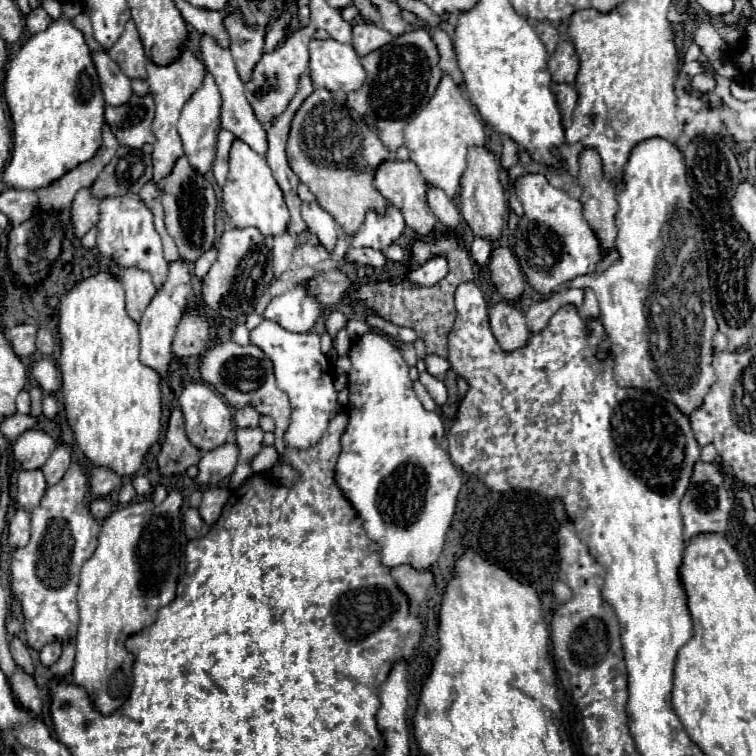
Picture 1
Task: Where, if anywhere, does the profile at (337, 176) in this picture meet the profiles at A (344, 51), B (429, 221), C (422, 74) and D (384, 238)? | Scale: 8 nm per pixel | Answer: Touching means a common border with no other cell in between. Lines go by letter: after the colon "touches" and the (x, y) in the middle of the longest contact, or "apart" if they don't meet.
A: touches (330, 90)
B: touches (374, 182)
C: touches (367, 125)
D: touches (365, 217)

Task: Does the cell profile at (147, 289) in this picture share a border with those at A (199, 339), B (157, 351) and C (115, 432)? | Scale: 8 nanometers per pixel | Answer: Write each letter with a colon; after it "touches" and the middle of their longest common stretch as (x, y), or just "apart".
A: apart
B: touches (146, 306)
C: touches (125, 303)

